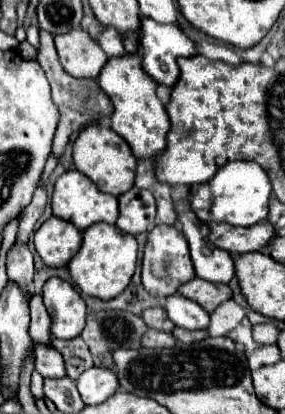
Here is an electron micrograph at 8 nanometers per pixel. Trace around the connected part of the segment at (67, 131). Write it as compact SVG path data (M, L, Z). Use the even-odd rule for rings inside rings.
M40 30L40 48L38 48L38 62L40 66L44 68L46 72L46 78L52 86L52 98L60 110L60 126L56 130L56 136L54 136L54 144L52 144L52 152L56 158L62 156L68 140L70 140L70 134L76 132L76 130L82 130L86 124L96 124L100 122L102 118L110 116L114 112L114 106L110 102L110 98L106 96L106 92L98 86L96 80L90 80L90 78L74 78L70 76L62 66L60 66L60 60L58 60L58 54L56 54L56 48L54 48L54 36L50 32L44 32Z

